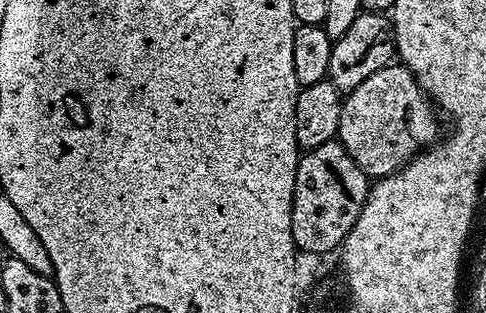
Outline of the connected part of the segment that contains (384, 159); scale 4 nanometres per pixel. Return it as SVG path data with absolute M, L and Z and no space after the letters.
M403 65L378 68L343 97L335 139L369 178L388 176L403 167L417 151L433 143L436 118L433 107L411 72Z

